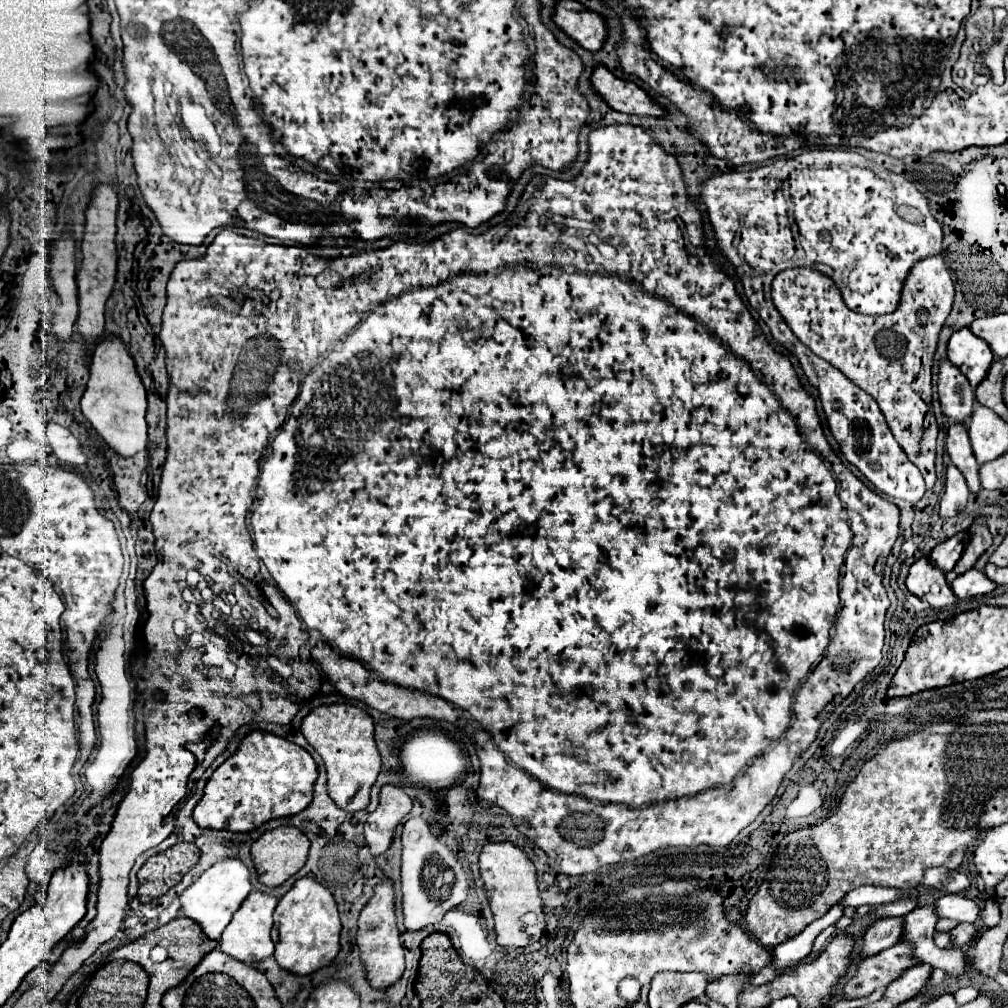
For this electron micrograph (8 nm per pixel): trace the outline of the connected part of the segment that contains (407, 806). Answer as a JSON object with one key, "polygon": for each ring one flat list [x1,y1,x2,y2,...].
{"polygon":[[383,786,379,796,379,806,373,814,369,814,365,824,365,840,371,848,373,856,383,854,393,840,397,824,411,812,413,802,397,786]]}

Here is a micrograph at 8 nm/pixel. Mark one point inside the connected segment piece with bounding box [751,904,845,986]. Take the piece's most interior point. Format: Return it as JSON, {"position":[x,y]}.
{"position":[797,949]}

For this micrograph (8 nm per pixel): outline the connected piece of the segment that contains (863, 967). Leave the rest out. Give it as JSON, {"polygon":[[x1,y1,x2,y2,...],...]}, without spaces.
{"polygon":[[895,944,889,950,883,950,875,956,865,958,859,964,857,974,845,984,843,992,845,998,863,998,869,996,873,990,883,988,897,980,907,968,919,964,917,958,913,956,913,946,911,944]]}

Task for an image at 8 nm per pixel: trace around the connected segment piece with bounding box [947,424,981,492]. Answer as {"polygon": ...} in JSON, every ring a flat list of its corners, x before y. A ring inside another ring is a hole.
{"polygon":[[953,424,947,432,947,452,951,462,961,470,961,474,965,476,969,490,977,492,981,490,981,482,979,482,979,464,973,456,971,450,971,442,967,436,967,428,961,424]]}

